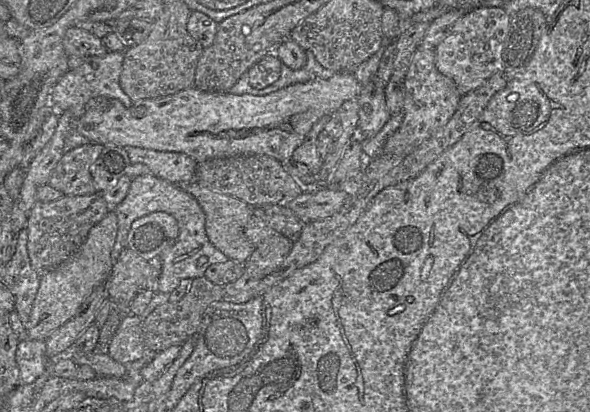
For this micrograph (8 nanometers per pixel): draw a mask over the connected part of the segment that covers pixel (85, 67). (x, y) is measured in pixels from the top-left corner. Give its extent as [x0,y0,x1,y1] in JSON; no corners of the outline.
[49,51,131,128]

